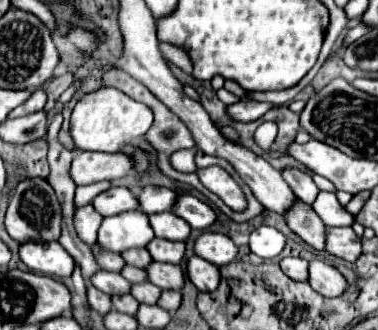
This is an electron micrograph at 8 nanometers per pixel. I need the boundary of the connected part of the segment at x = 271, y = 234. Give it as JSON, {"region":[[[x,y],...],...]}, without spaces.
{"region":[[[260,226],[250,234],[248,246],[252,250],[252,254],[260,256],[260,258],[278,258],[280,252],[284,250],[286,244],[286,236],[282,232],[278,232],[272,226]]]}

